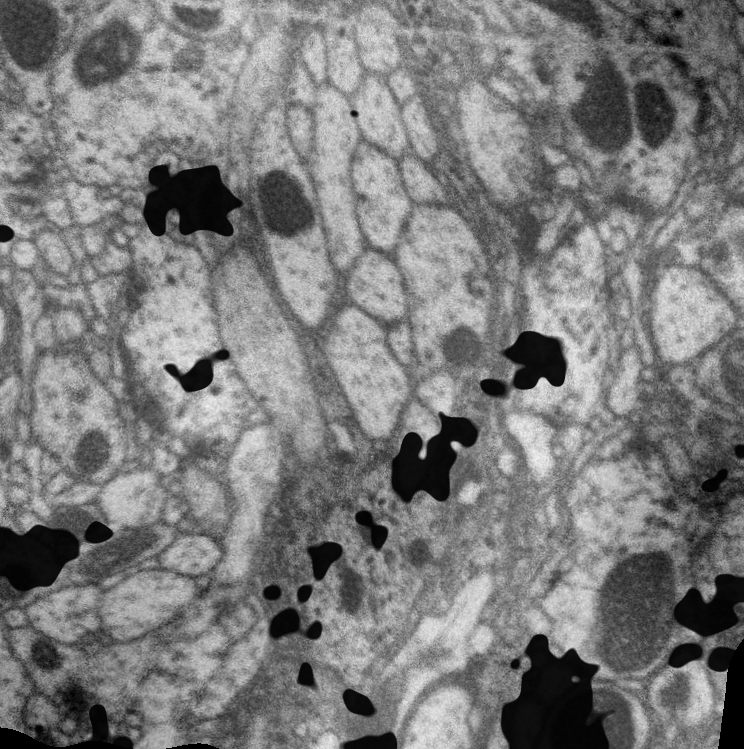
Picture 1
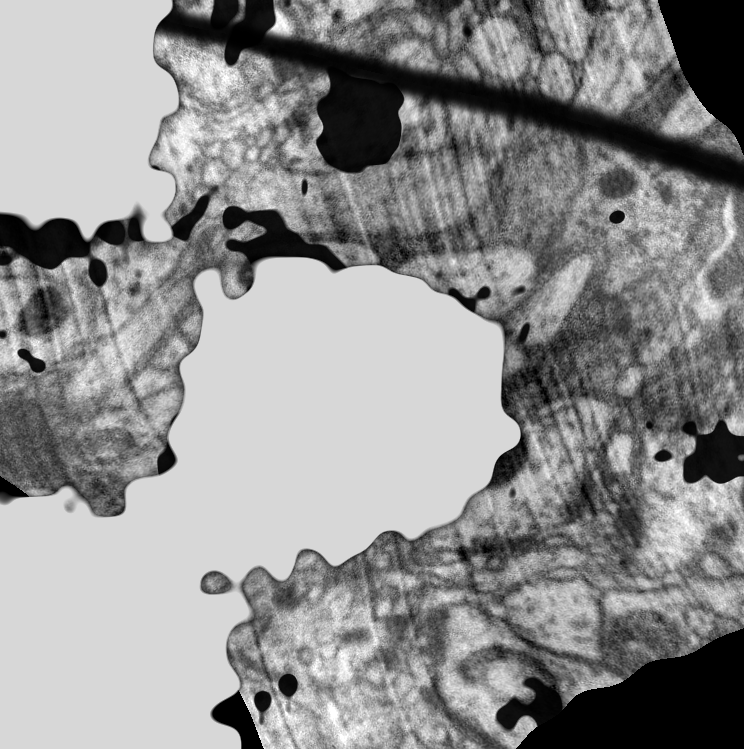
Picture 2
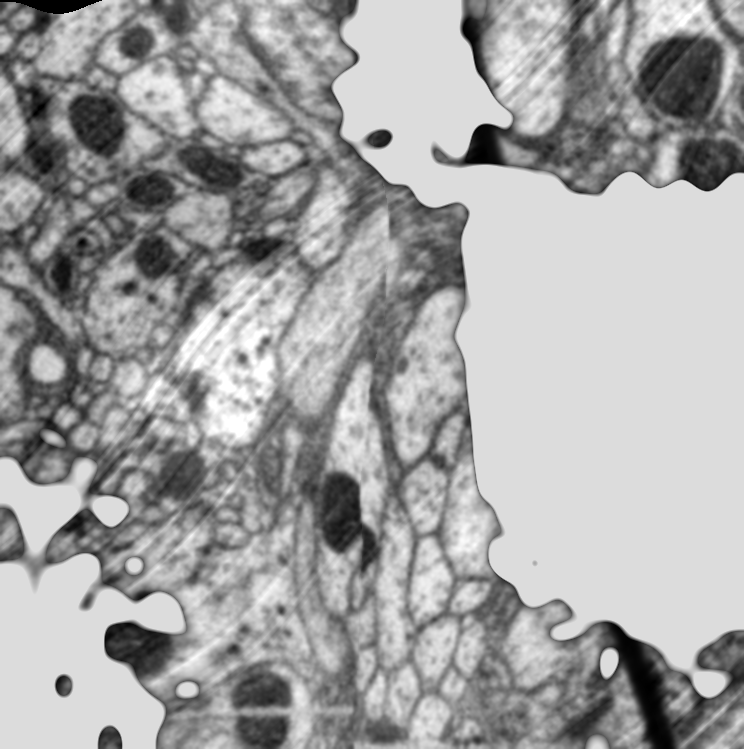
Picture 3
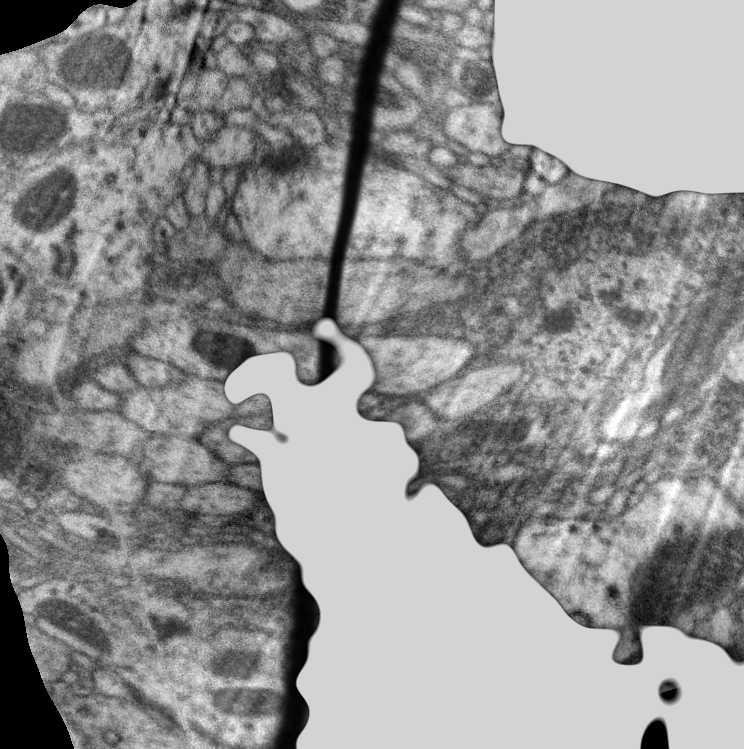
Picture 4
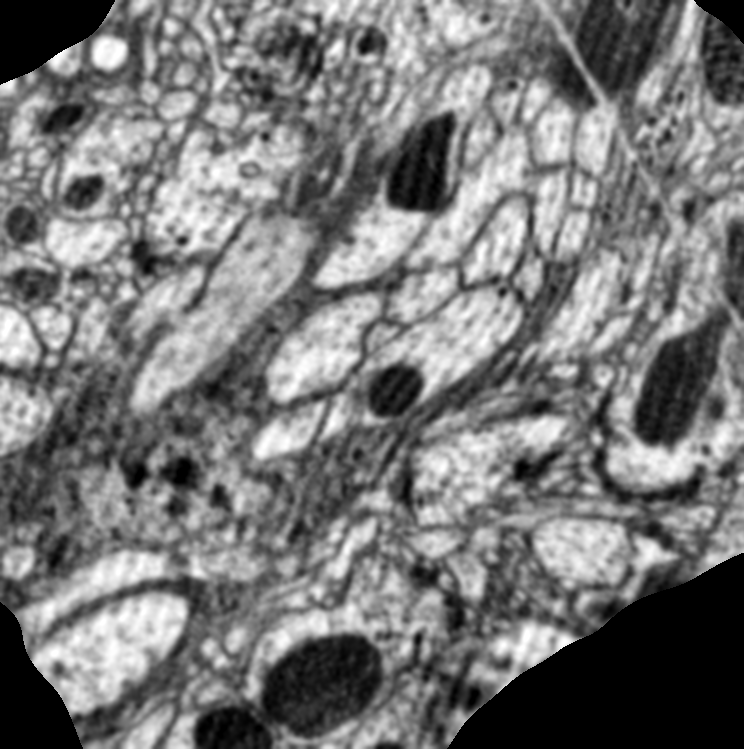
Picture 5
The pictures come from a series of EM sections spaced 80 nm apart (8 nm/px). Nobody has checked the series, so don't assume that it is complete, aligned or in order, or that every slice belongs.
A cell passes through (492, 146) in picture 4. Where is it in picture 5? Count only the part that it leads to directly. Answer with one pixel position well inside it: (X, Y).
(76, 245)

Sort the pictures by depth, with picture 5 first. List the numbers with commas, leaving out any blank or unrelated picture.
5, 3, 1, 4, 2

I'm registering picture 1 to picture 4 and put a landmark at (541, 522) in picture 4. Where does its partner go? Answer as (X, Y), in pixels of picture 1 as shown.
(566, 493)

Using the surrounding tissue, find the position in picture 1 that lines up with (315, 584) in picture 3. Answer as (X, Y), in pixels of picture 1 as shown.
(249, 130)

